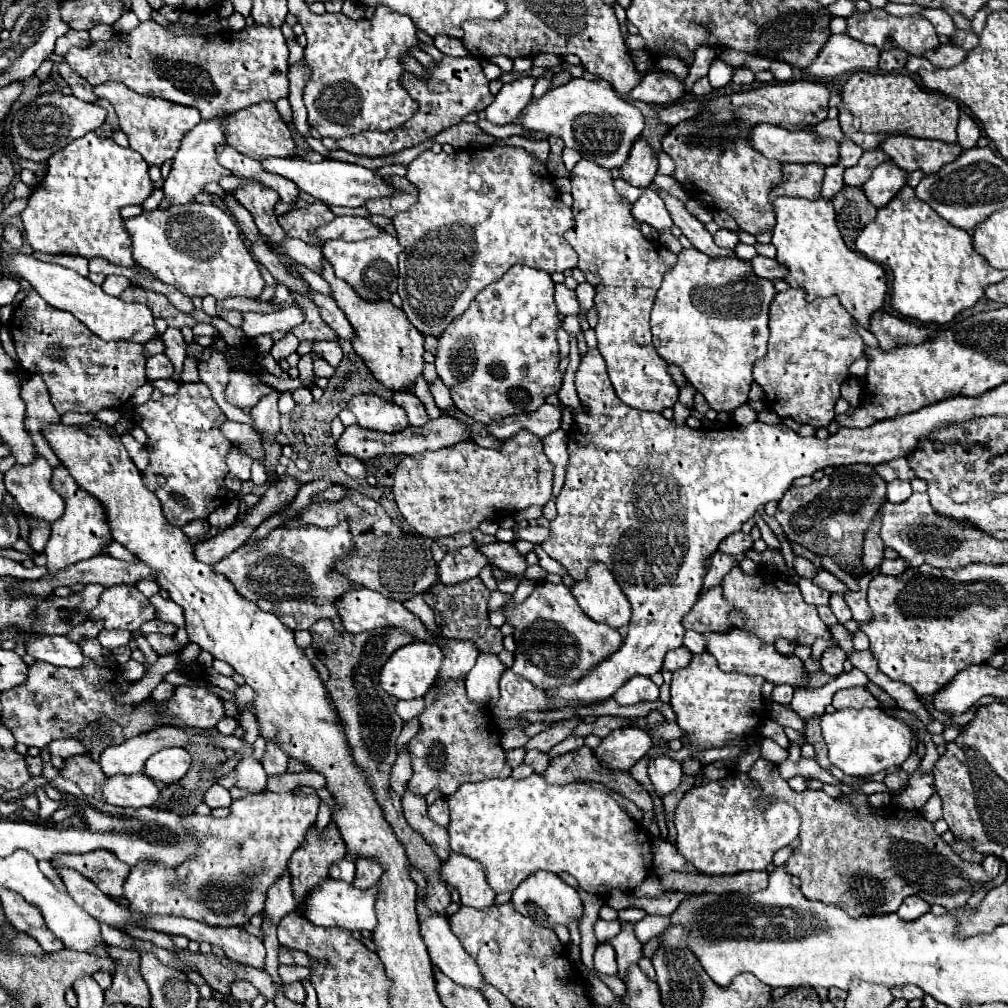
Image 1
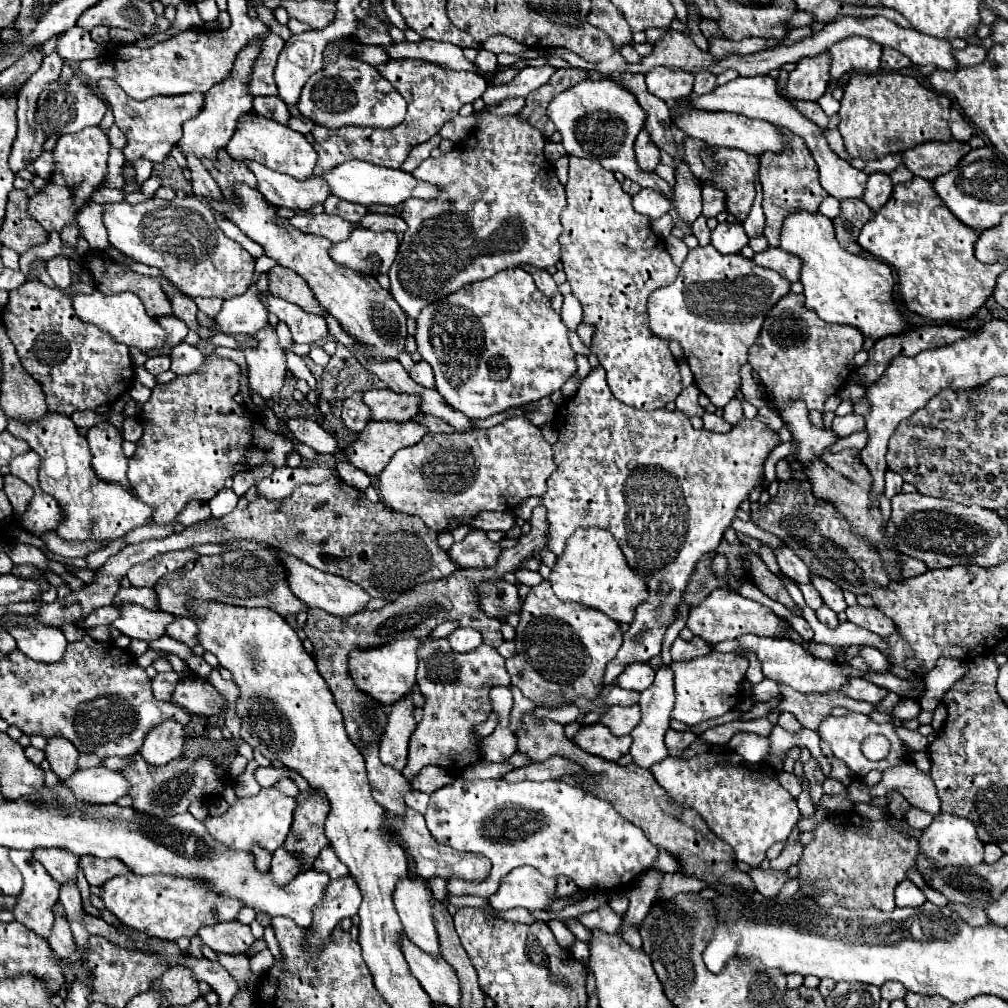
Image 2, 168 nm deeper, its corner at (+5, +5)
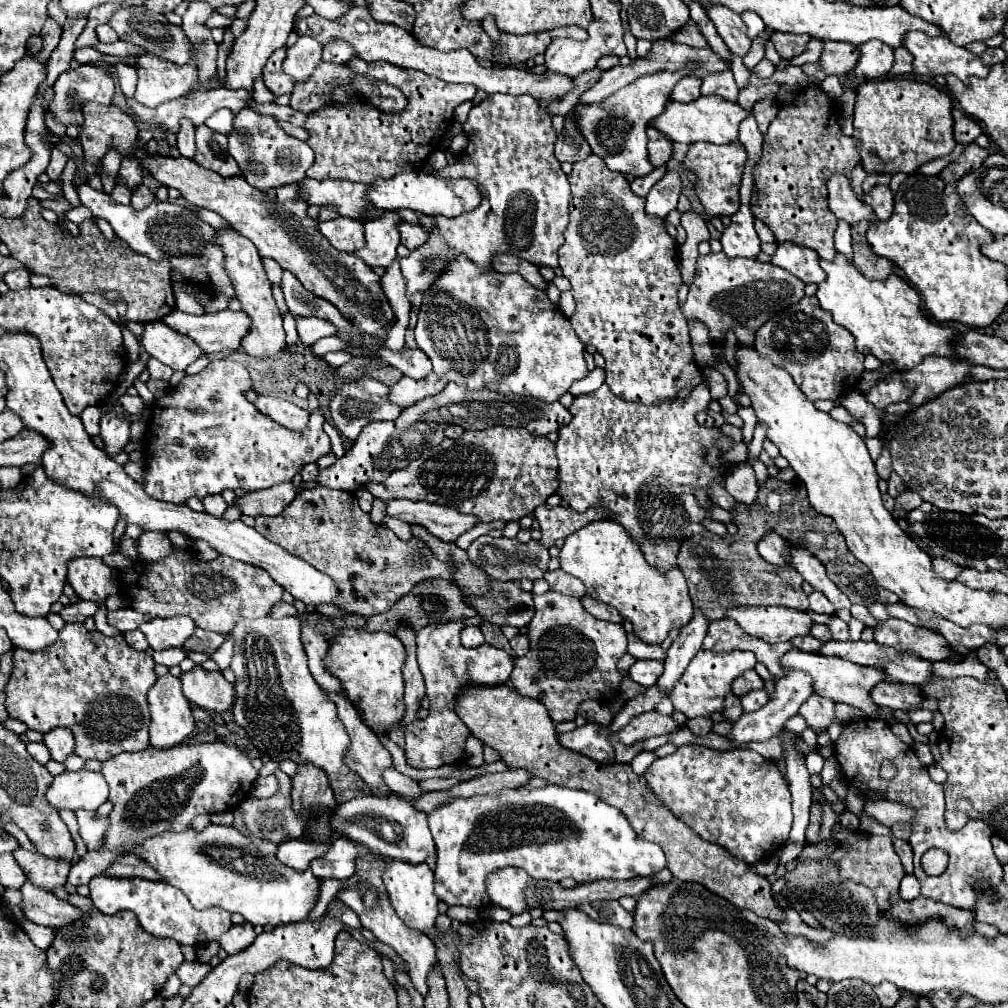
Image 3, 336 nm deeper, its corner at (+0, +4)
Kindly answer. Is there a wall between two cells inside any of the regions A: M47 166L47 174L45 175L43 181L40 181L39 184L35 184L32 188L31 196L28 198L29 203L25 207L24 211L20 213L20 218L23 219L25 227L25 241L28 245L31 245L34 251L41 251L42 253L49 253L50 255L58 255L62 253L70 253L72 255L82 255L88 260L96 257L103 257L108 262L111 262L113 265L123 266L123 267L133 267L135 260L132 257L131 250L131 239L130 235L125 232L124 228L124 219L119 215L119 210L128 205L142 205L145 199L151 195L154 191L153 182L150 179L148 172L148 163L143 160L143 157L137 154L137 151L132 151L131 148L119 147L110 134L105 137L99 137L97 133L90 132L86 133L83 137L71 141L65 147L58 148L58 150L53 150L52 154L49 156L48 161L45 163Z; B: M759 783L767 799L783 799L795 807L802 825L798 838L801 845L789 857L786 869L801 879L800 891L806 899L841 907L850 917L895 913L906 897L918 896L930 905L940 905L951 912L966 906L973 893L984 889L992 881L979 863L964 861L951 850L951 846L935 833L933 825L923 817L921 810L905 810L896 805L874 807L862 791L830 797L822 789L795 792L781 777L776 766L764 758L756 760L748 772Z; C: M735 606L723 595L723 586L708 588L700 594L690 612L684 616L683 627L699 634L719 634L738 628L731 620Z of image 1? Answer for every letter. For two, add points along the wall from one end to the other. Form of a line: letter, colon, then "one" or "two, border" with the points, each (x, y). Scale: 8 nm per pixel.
A: one
B: one
C: one

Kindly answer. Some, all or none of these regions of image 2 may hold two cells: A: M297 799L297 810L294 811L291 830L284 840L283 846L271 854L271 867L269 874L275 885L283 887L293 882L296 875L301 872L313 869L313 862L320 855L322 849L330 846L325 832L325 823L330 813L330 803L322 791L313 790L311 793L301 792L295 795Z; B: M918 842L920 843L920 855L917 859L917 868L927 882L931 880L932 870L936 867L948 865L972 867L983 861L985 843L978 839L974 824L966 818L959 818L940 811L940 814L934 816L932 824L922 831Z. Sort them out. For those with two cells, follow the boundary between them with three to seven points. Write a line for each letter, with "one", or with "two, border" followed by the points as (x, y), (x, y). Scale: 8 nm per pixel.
A: two, border (282, 847), (299, 861), (298, 868), (301, 871)
B: one

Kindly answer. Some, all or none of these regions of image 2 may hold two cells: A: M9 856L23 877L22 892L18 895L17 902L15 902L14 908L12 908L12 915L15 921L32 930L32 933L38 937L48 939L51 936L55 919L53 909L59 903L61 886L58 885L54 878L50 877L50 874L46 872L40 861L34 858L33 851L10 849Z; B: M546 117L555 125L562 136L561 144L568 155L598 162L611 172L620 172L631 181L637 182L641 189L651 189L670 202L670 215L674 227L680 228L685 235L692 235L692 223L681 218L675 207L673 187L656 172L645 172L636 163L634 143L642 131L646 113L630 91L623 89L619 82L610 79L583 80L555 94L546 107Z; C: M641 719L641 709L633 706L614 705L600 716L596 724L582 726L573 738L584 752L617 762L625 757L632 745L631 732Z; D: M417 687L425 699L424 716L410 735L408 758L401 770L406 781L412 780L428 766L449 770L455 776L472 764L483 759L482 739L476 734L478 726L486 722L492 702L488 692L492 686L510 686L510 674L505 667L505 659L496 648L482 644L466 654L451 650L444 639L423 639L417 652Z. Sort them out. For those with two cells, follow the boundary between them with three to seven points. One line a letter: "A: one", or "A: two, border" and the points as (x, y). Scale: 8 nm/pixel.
A: one
B: one
C: two, border (599, 721), (615, 734), (630, 735)
D: one

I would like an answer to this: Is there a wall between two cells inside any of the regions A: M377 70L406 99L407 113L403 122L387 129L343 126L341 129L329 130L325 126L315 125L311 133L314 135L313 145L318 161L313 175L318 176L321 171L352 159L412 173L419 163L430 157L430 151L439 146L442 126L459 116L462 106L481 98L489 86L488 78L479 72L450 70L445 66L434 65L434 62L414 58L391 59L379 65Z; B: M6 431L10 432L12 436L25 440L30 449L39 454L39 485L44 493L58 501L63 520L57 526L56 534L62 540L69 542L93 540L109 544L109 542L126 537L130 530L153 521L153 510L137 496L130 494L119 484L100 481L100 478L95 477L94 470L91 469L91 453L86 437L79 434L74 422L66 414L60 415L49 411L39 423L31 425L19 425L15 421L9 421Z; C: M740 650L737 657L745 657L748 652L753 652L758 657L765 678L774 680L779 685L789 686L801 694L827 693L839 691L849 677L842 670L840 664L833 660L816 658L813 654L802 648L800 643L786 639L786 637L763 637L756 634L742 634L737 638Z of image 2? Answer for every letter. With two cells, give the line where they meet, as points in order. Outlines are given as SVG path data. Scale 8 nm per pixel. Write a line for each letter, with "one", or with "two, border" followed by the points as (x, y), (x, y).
A: two, border (438, 135), (433, 135), (427, 140), (418, 143), (405, 157), (399, 166), (400, 168)
B: one
C: one

